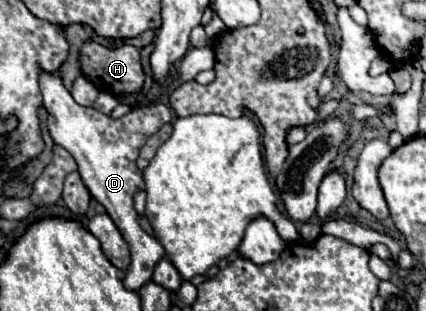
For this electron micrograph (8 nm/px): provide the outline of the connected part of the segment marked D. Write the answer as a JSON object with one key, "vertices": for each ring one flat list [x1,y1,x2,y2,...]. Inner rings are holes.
{"vertices":[[41,71,39,87,41,87,41,95,43,95,43,105,49,113,49,117,47,117,49,135,57,145,65,147,73,155,73,159,79,165,79,173,83,177,85,187,107,209,109,217,119,227,123,239,127,241,127,245,131,249,131,265,125,273,123,285,129,291,139,291,145,283,151,281,153,269,165,257,165,251,163,251,161,243,153,235,145,233,137,223,137,211,133,209,133,195,139,189,145,189,145,181,143,181,143,175,137,169,135,161,137,161,137,155,139,155,139,149,143,147,143,143,153,133,157,133,163,123,169,123,171,119,175,119,173,111,163,103,155,103,155,105,147,105,145,109,135,107,127,115,113,119,93,107,81,107,71,97,71,93,63,85,61,77,55,73]]}

